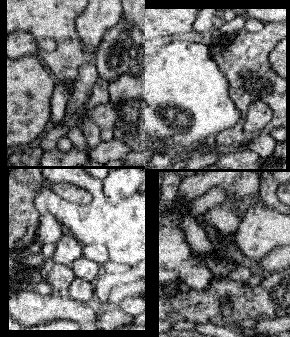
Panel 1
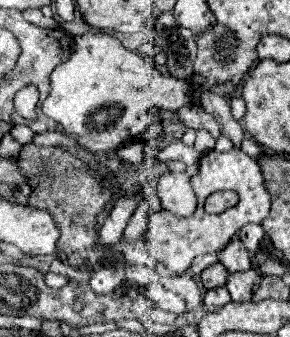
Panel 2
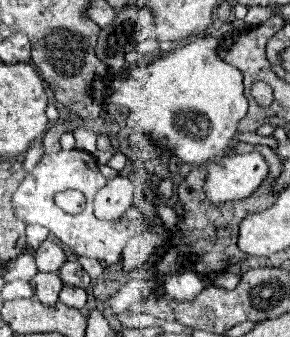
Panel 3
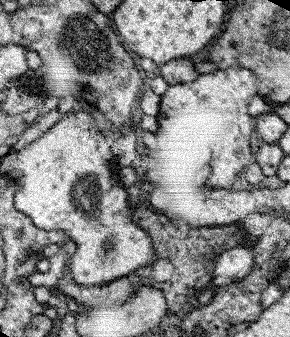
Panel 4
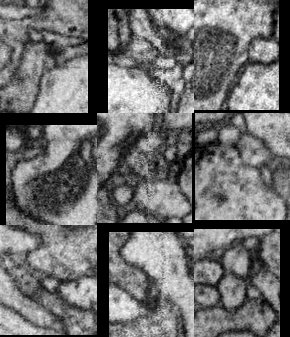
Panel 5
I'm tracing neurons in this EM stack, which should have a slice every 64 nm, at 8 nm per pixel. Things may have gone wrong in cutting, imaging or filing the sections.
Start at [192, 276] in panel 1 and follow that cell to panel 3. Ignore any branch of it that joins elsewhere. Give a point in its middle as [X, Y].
[183, 287]

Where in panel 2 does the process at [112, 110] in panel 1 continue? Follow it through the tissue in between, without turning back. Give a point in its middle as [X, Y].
[196, 118]

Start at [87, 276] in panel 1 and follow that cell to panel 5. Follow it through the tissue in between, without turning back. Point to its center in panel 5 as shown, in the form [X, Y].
[204, 272]

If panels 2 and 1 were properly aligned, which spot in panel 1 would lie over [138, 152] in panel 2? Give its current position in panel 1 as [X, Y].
[147, 160]

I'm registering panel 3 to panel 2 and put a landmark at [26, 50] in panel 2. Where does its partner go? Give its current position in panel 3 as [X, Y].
[263, 50]

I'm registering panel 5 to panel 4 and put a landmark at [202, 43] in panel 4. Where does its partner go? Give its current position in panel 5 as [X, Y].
[283, 150]

